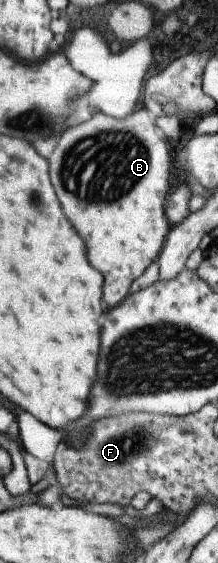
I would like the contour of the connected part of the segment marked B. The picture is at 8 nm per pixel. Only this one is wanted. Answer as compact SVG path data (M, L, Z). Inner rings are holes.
M145 108L124 119L95 112L82 125L66 129L46 159L62 211L82 233L88 263L103 277L101 298L108 307L116 307L129 294L130 283L162 249L170 226L163 208L170 190L170 155L152 110Z

